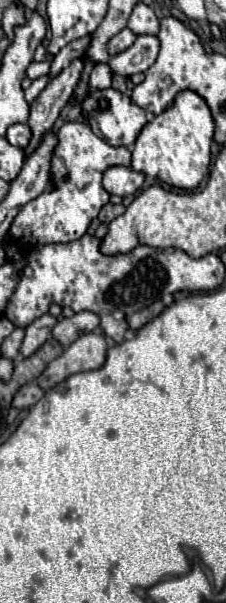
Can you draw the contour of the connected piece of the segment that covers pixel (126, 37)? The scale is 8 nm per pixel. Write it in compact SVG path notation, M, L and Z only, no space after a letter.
M131 29L119 31L117 35L113 35L113 37L109 39L109 43L107 43L107 53L109 53L111 57L115 57L117 53L125 51L127 47L131 47L133 41L135 41L135 37L137 37L137 35L135 35Z

